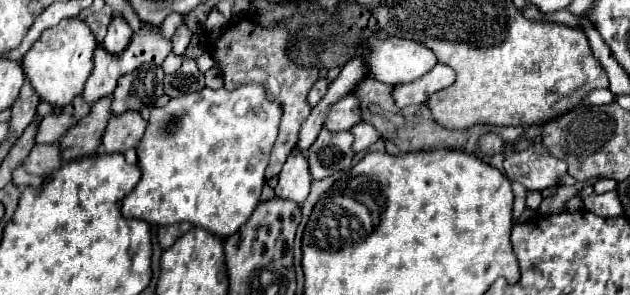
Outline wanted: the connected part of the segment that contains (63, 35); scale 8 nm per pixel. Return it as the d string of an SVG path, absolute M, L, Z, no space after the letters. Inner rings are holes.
M63 19L59 25L41 33L33 47L23 55L21 67L41 101L51 103L53 107L65 107L83 91L83 85L93 69L95 49L97 41L81 19Z

